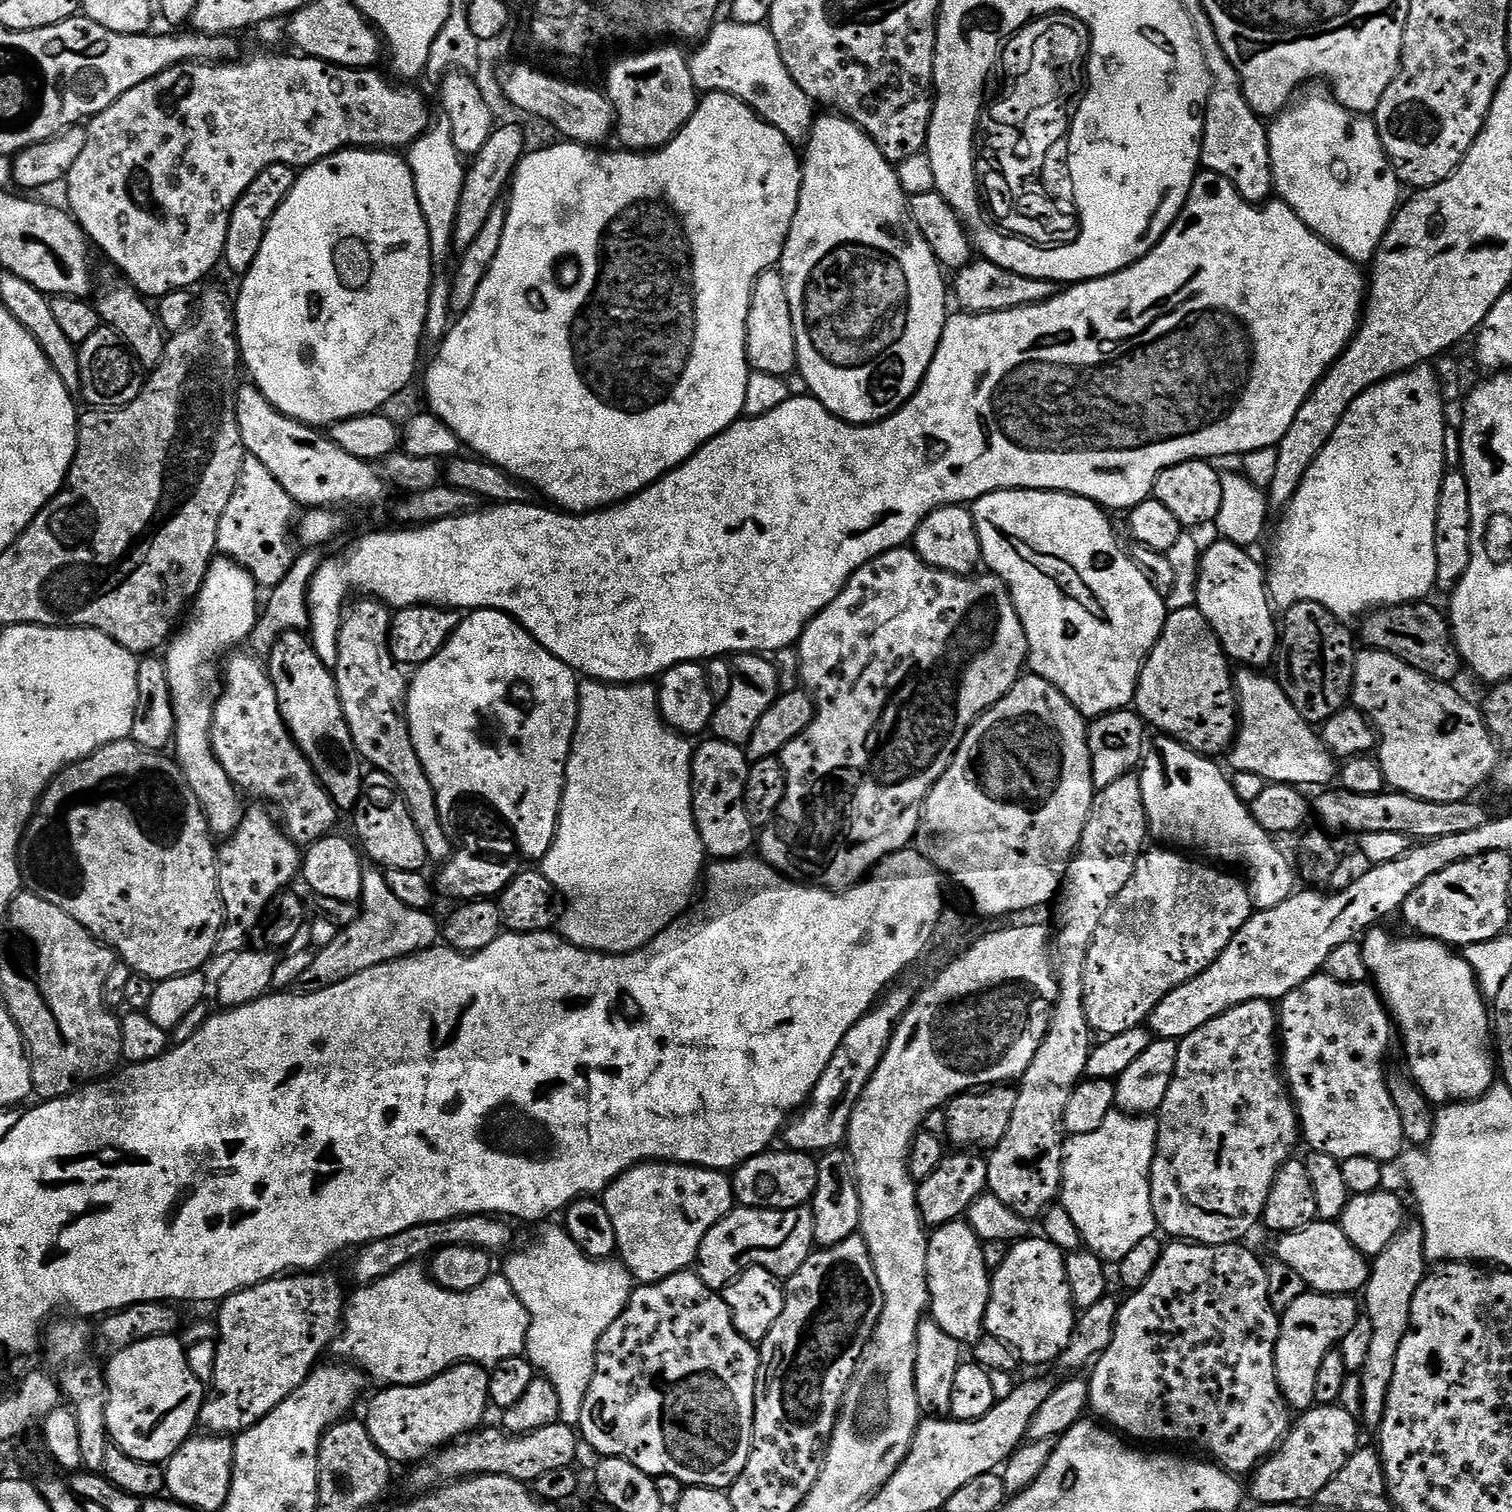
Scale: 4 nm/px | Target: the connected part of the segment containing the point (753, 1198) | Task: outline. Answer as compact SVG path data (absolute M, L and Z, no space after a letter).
M769 1150L759 1152L754 1158L742 1162L731 1173L732 1192L736 1196L736 1204L742 1208L802 1208L811 1201L814 1190L818 1186L818 1166L817 1157L806 1152L793 1152L783 1150L776 1152Z

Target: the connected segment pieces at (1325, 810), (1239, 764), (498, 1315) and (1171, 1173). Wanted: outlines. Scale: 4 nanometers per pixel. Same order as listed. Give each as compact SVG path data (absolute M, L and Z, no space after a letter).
M1339 789L1338 792L1328 792L1332 790L1326 790L1326 792L1319 796L1318 800L1313 801L1312 808L1313 811L1316 812L1323 824L1321 824L1327 831L1335 832L1334 830L1348 830L1350 832L1360 832L1359 834L1368 835L1370 833L1381 833L1383 831L1393 831L1394 833L1406 833L1408 836L1415 838L1420 842L1427 842L1429 840L1433 840L1434 838L1447 838L1450 834L1464 834L1466 830L1478 830L1478 826L1482 826L1487 823L1490 819L1490 813L1487 812L1486 809L1483 808L1480 804L1475 804L1475 799L1469 798L1466 800L1459 800L1458 802L1426 802L1425 800L1414 798L1413 796L1406 795L1403 792L1397 792L1395 790L1386 790L1379 794L1370 794L1370 795L1358 795L1358 793L1352 793L1347 791L1346 789Z
M1240 670L1235 673L1234 687L1236 690L1236 702L1238 705L1238 727L1236 730L1236 739L1230 749L1230 757L1232 756L1232 768L1237 772L1245 772L1246 774L1258 774L1268 784L1290 784L1293 786L1305 786L1304 784L1326 784L1322 786L1328 786L1331 780L1334 780L1334 768L1332 772L1332 764L1334 765L1334 757L1331 752L1328 751L1321 733L1317 731L1313 725L1302 718L1302 714L1298 714L1298 710L1294 710L1294 706L1290 702L1290 698L1286 698L1286 694L1282 690L1280 681L1273 678L1271 675L1265 674L1260 670Z
M413 1262L406 1264L394 1270L394 1274L390 1274L386 1278L382 1278L373 1284L366 1284L357 1287L356 1293L351 1293L350 1299L347 1301L344 1309L344 1318L342 1327L335 1340L332 1341L330 1348L334 1353L337 1352L337 1357L343 1358L345 1361L351 1362L355 1367L363 1370L369 1377L372 1376L376 1380L381 1380L379 1383L384 1386L395 1386L398 1384L425 1384L426 1381L434 1379L438 1374L442 1374L446 1369L452 1367L453 1364L478 1364L481 1366L491 1366L502 1362L506 1358L514 1358L515 1356L525 1355L528 1346L528 1331L530 1330L530 1318L526 1306L522 1306L522 1302L514 1294L514 1290L510 1286L510 1282L503 1274L494 1274L486 1282L482 1282L482 1286L478 1286L469 1292L451 1292L446 1290L441 1284L436 1283L427 1271L420 1269L419 1263Z
M1251 1000L1245 1004L1234 1006L1218 1018L1210 1018L1206 1026L1198 1026L1194 1034L1185 1036L1178 1043L1178 1058L1176 1069L1172 1075L1170 1086L1166 1090L1166 1098L1158 1113L1158 1142L1152 1163L1150 1178L1150 1198L1154 1206L1154 1214L1159 1231L1165 1237L1176 1242L1191 1242L1193 1244L1235 1244L1243 1241L1244 1235L1255 1224L1261 1223L1266 1206L1266 1198L1274 1186L1274 1178L1281 1166L1287 1160L1293 1159L1296 1140L1301 1139L1300 1117L1296 1114L1296 1106L1292 1094L1281 1072L1282 1052L1278 1047L1278 1008L1271 1000Z

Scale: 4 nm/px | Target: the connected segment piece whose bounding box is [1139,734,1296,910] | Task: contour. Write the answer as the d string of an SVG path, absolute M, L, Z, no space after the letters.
M1162 734L1155 738L1156 740L1153 744L1151 741L1149 748L1143 757L1139 775L1140 785L1142 786L1143 805L1146 806L1149 833L1154 838L1156 836L1160 839L1157 841L1180 848L1183 848L1182 846L1186 848L1194 848L1196 850L1206 848L1207 852L1216 858L1220 858L1226 862L1236 862L1248 868L1250 870L1250 878L1248 877L1249 891L1252 894L1253 905L1258 910L1273 909L1274 906L1278 906L1279 903L1284 902L1286 898L1292 896L1293 892L1296 890L1296 885L1294 885L1294 882L1296 883L1296 871L1293 863L1289 860L1289 857L1287 860L1285 854L1278 848L1277 844L1274 842L1275 837L1271 833L1263 830L1262 826L1260 826L1257 820L1253 818L1249 805L1242 803L1241 799L1234 793L1234 788L1229 775L1226 772L1225 774L1222 772L1221 768L1216 764L1218 762L1214 761L1211 757L1197 754L1196 751L1190 750L1184 744L1179 743L1172 737Z

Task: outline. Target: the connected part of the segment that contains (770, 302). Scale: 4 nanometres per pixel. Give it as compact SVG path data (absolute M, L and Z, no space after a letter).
M779 270L763 272L752 287L746 318L746 354L751 371L785 378L797 371L794 318L790 318L790 298L786 298L786 282Z

